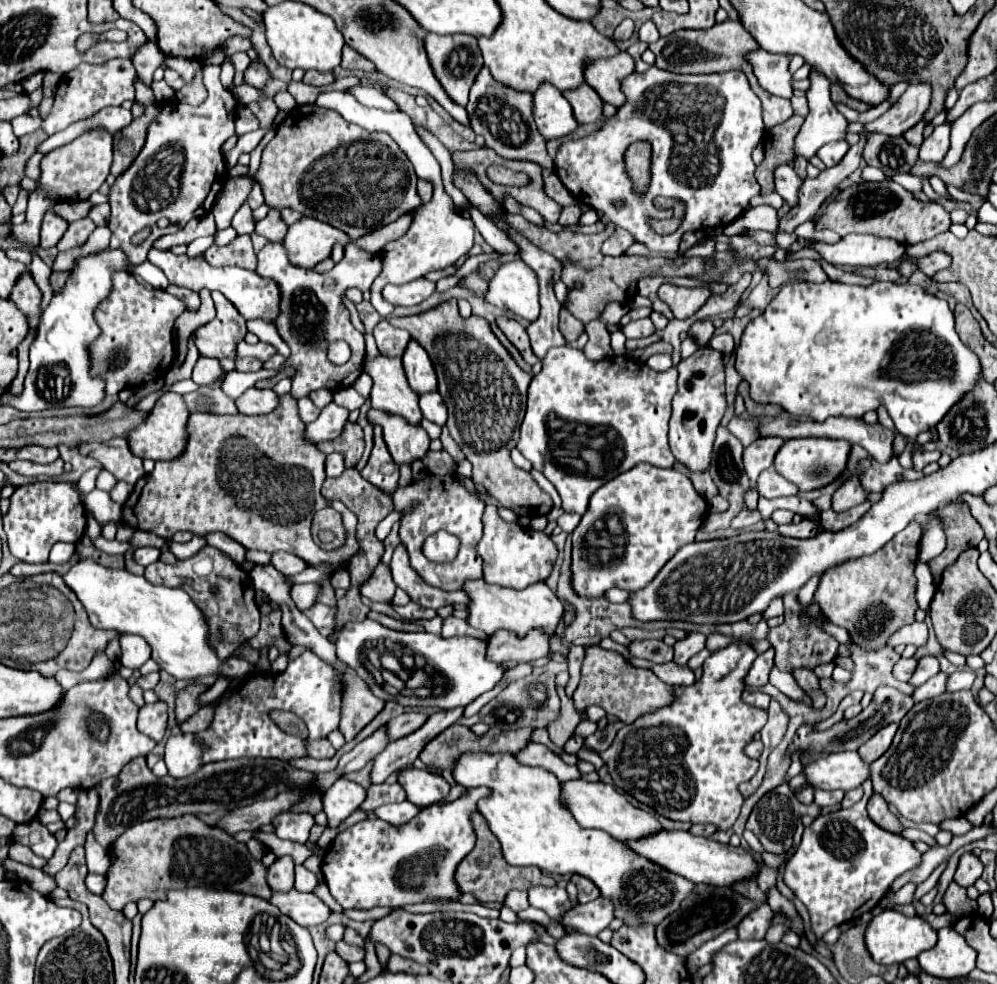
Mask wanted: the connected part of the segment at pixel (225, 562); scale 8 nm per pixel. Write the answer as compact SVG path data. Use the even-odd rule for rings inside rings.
M218 549L214 553L214 569L210 575L204 575L204 577L198 575L194 571L194 559L186 559L186 561L176 561L174 565L166 565L162 561L152 563L150 567L146 567L144 577L154 585L182 587L190 595L190 599L194 599L194 603L206 615L206 621L210 625L210 643L216 647L216 653L220 659L230 657L242 641L252 639L258 633L260 613L254 599L256 593L250 583L250 577L242 567L238 567L226 553Z

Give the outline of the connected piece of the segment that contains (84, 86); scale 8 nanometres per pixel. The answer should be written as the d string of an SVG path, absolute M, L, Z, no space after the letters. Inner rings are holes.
M112 59L110 63L104 63L104 65L80 63L72 73L62 77L62 83L58 83L58 91L56 91L54 107L52 107L50 115L46 115L46 117L20 115L20 117L12 119L14 135L28 135L38 129L42 129L46 135L54 135L56 131L66 129L70 123L74 123L78 119L86 119L104 107L122 105L124 101L134 101L136 77L138 75L136 75L134 65L126 59Z

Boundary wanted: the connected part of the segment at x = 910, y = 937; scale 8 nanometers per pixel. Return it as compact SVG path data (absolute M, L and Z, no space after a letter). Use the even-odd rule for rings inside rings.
M882 911L876 915L864 931L864 945L870 953L870 957L876 963L902 963L910 957L916 957L920 951L930 949L936 943L936 931L918 915L914 917L904 917L898 911Z

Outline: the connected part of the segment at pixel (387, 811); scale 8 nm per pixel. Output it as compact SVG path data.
M402 801L402 803L392 803L392 805L382 805L374 813L390 825L404 825L414 815L418 815L418 811L420 811L420 807L414 807L414 803Z

